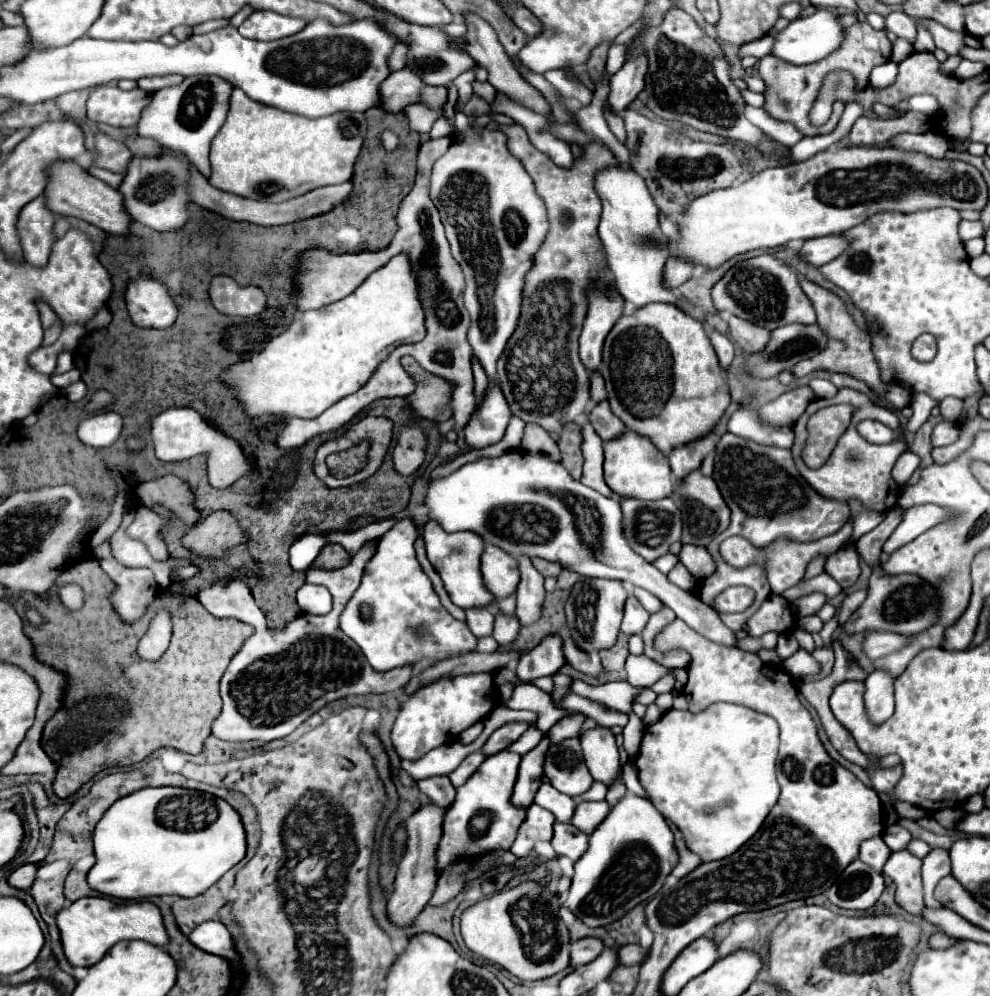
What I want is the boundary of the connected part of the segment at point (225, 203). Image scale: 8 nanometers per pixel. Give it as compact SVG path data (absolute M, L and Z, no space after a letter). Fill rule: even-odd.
M192 169L190 173L190 193L192 193L192 199L196 205L212 211L212 213L218 213L230 221L248 221L248 223L256 223L256 225L284 225L284 223L292 223L292 221L300 221L300 219L308 219L308 217L316 217L316 215L322 215L322 213L328 213L332 211L336 205L342 205L350 199L354 191L354 183L352 181L346 181L346 183L340 183L340 185L330 185L330 187L320 187L320 189L314 189L302 197L296 197L292 201L284 201L284 203L264 203L264 201L252 201L252 199L244 199L244 197L238 197L234 193L226 193L226 191L220 191L216 187L212 187L198 169Z

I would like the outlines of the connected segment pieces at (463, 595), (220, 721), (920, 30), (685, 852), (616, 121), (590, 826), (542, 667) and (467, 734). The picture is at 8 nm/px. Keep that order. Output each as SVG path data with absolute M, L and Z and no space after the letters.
M428 521L424 527L424 545L428 561L434 565L438 575L444 581L444 589L448 591L454 605L460 609L472 609L472 607L490 607L496 599L488 589L484 589L484 581L480 577L480 555L484 551L484 541L470 531L460 533L446 533L440 529L436 521Z
M376 545L372 549L360 549L346 567L324 569L310 567L306 577L310 583L324 585L332 595L332 611L316 617L302 613L286 629L272 631L266 627L266 617L254 603L254 597L246 583L224 581L214 583L198 593L198 601L218 619L236 619L254 627L252 637L248 637L242 649L232 657L228 669L220 679L222 711L212 723L212 735L224 741L272 741L290 735L300 727L310 715L320 711L326 703L366 693L388 693L402 689L412 675L412 667L396 667L386 673L374 671L366 657L360 653L358 645L344 637L338 617L344 605L358 589L366 563L374 557Z
M920 19L918 23L916 23L916 41L914 41L914 49L916 51L934 51L936 47L934 47L934 41L932 41L932 35L928 33L928 29L922 25L922 21L924 19Z
M670 823L670 827L672 827L672 831L674 831L676 847L678 847L678 853L680 853L680 861L678 861L678 865L674 867L672 875L674 875L676 879L682 879L682 877L686 877L692 869L696 869L696 865L702 865L702 863L700 863L700 857L686 847L686 843L684 843L684 839L682 839L682 833L680 833L672 823Z
M606 107L606 111L604 111L604 115L606 115L606 121L608 121L610 131L618 137L618 141L620 141L620 143L624 143L624 141L626 141L626 129L624 129L624 121L622 121L622 117L612 115L608 107Z
M582 801L576 807L576 813L572 817L572 825L576 825L584 833L592 833L600 821L610 813L610 805L606 801Z
M548 635L532 651L528 651L520 657L518 667L516 667L516 675L522 681L532 681L538 677L558 673L558 669L564 663L566 661L564 661L564 653L562 653L560 635Z
M478 721L478 723L472 725L472 727L468 727L464 733L460 733L460 737L458 737L460 743L462 743L462 745L470 745L470 743L482 733L482 729L484 729L484 723L482 723L482 721Z

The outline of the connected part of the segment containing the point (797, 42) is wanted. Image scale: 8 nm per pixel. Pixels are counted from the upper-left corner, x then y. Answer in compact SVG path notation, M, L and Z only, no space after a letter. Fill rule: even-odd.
M818 9L810 17L800 17L792 21L784 31L776 33L776 43L772 55L792 63L792 65L806 65L806 63L816 63L828 57L836 47L842 45L844 41L844 27L840 23L840 15L834 13L832 9Z

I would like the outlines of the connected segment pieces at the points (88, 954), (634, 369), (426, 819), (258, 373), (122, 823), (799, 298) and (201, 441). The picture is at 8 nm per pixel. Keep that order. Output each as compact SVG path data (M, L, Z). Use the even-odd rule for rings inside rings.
M84 897L74 901L70 907L60 909L60 913L56 915L56 925L60 929L64 955L74 967L94 965L118 941L140 939L162 949L164 945L168 945L160 909L150 901L110 901L104 897Z
M648 303L630 315L620 317L606 337L600 373L606 381L608 403L612 413L624 421L628 429L648 437L660 453L668 455L672 449L688 445L696 439L712 433L730 405L730 391L724 379L724 371L712 349L712 343L704 331L704 325L668 303Z
M430 803L424 809L418 809L412 817L406 819L406 829L408 829L408 847L406 855L400 861L398 875L394 881L394 893L388 901L388 919L396 927L410 927L416 919L416 915L428 905L434 887L436 887L436 847L442 837L442 821L444 821L446 809Z
M396 255L380 271L374 271L352 295L328 307L300 313L284 333L268 341L262 353L232 365L222 379L236 389L238 399L250 417L260 417L262 413L282 413L286 417L312 419L338 399L358 391L376 371L376 365L380 365L396 347L422 341L424 333L424 309L418 299L412 261L408 255Z
M148 787L114 801L98 821L92 841L96 865L88 871L88 885L104 895L120 899L146 899L160 895L196 897L212 887L246 855L246 831L240 815L224 799L180 787Z
M758 255L732 265L712 287L712 301L718 311L728 311L766 329L776 329L788 323L816 323L812 301L804 295L798 275L790 269L790 265L776 259L774 255Z
M171 407L165 412L154 417L152 421L152 443L156 449L156 455L164 463L176 463L176 461L186 461L194 455L208 455L208 475L210 483L218 489L224 489L232 485L238 477L242 477L246 471L250 471L246 457L242 455L238 443L230 437L226 437L222 431L216 431L214 427L208 425L196 410L188 407Z

